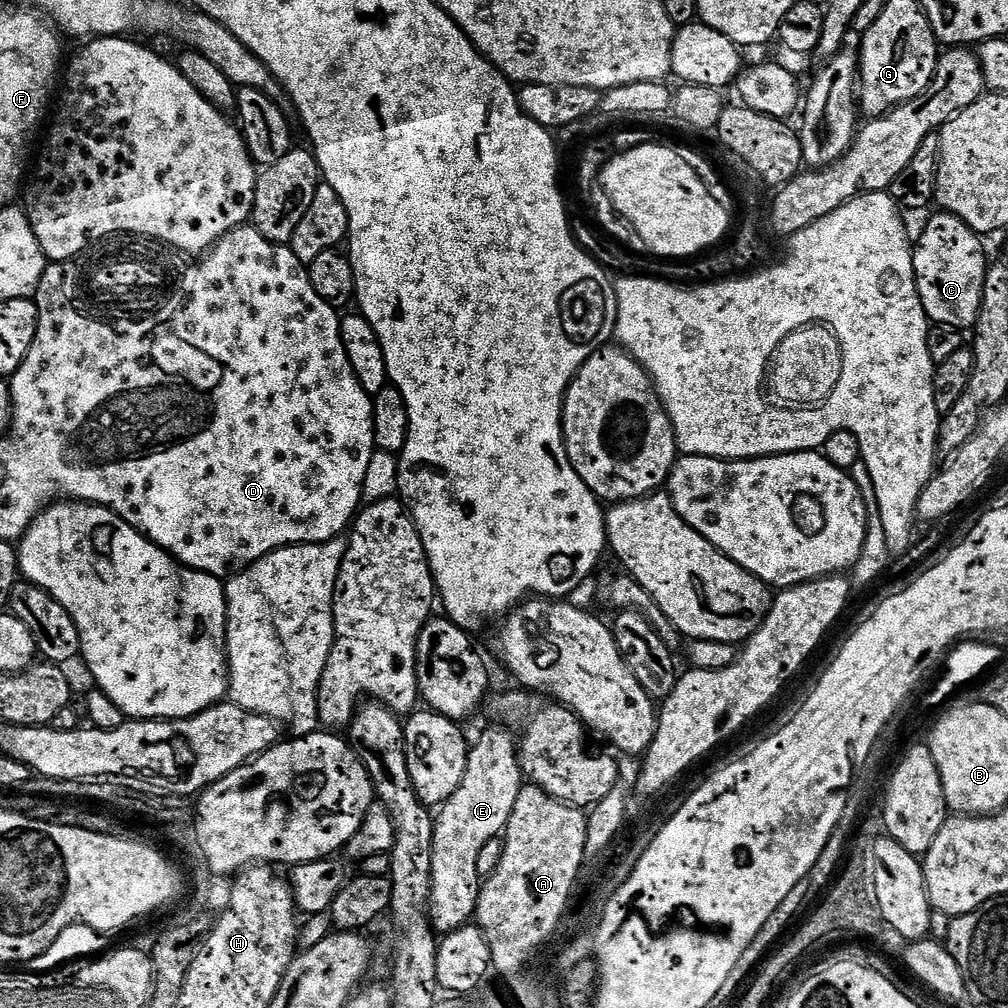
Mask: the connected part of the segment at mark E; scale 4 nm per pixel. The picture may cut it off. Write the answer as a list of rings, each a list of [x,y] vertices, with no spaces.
[[[488,728],[469,747],[466,774],[454,790],[454,794],[439,809],[434,823],[434,854],[432,855],[432,898],[430,915],[435,931],[440,934],[453,932],[455,928],[463,928],[475,917],[476,903],[480,897],[480,855],[484,847],[492,839],[499,837],[510,822],[510,814],[514,814],[514,802],[518,802],[518,794],[524,789],[526,777],[520,767],[517,737],[512,737],[504,728]]]

